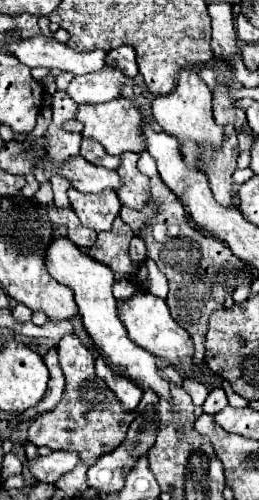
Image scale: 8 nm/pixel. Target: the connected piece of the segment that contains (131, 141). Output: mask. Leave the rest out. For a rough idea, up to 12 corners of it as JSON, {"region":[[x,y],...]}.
{"region":[[126,98],[78,106],[82,136],[106,152],[142,148],[142,114]]}

